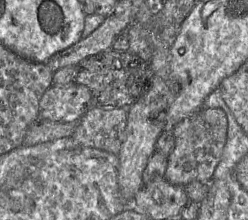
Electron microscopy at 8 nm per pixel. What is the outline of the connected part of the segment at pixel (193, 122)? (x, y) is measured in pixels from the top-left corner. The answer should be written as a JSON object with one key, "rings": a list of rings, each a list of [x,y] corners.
{"rings":[[[201,108],[177,123],[173,129],[175,146],[168,156],[165,179],[173,184],[186,186],[193,181],[209,182],[220,162],[228,132],[228,119],[221,108]]]}

